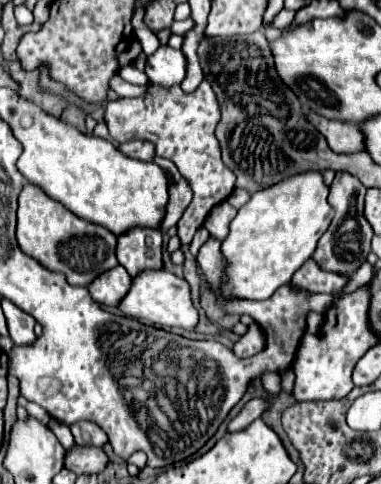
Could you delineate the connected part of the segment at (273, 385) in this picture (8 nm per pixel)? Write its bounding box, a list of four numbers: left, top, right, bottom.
[262,372,280,394]

